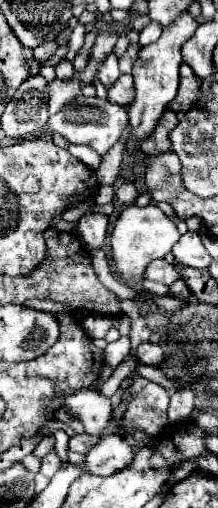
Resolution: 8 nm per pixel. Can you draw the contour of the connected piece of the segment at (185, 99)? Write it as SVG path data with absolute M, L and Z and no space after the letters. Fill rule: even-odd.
M182 63L182 67L180 67L180 87L178 87L178 95L172 103L172 109L176 109L174 105L178 105L180 111L186 111L192 105L196 105L198 97L200 97L200 79L192 73L192 69L186 63Z

